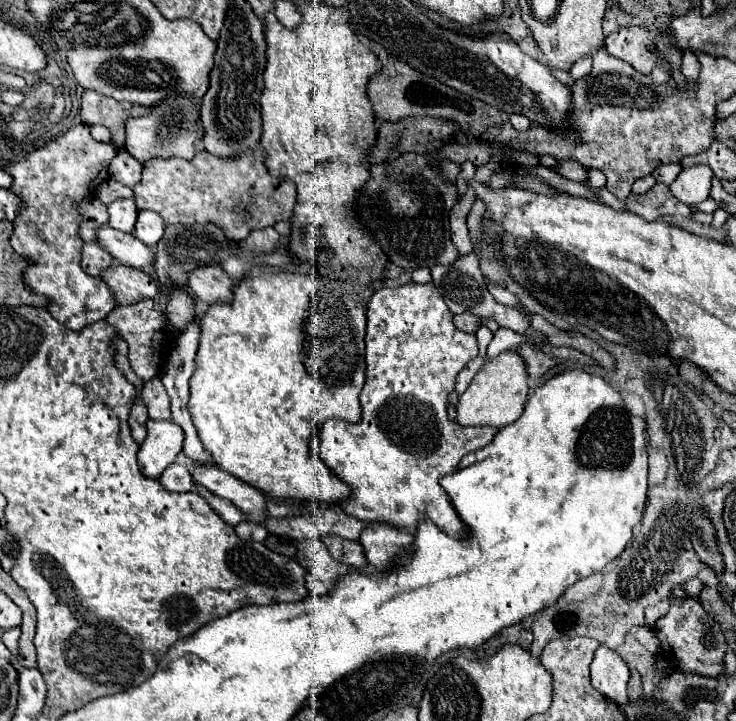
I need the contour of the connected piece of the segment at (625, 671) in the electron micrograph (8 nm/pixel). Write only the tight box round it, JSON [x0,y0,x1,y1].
[590,647,630,705]

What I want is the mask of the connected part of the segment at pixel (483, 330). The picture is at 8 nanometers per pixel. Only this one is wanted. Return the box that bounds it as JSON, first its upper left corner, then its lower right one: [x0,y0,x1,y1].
[476,325,492,355]

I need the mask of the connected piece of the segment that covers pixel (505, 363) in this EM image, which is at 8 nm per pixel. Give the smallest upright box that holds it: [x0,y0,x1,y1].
[456,351,528,429]

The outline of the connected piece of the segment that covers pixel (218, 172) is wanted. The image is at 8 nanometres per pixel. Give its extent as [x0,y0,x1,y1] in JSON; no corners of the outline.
[134,147,296,241]

